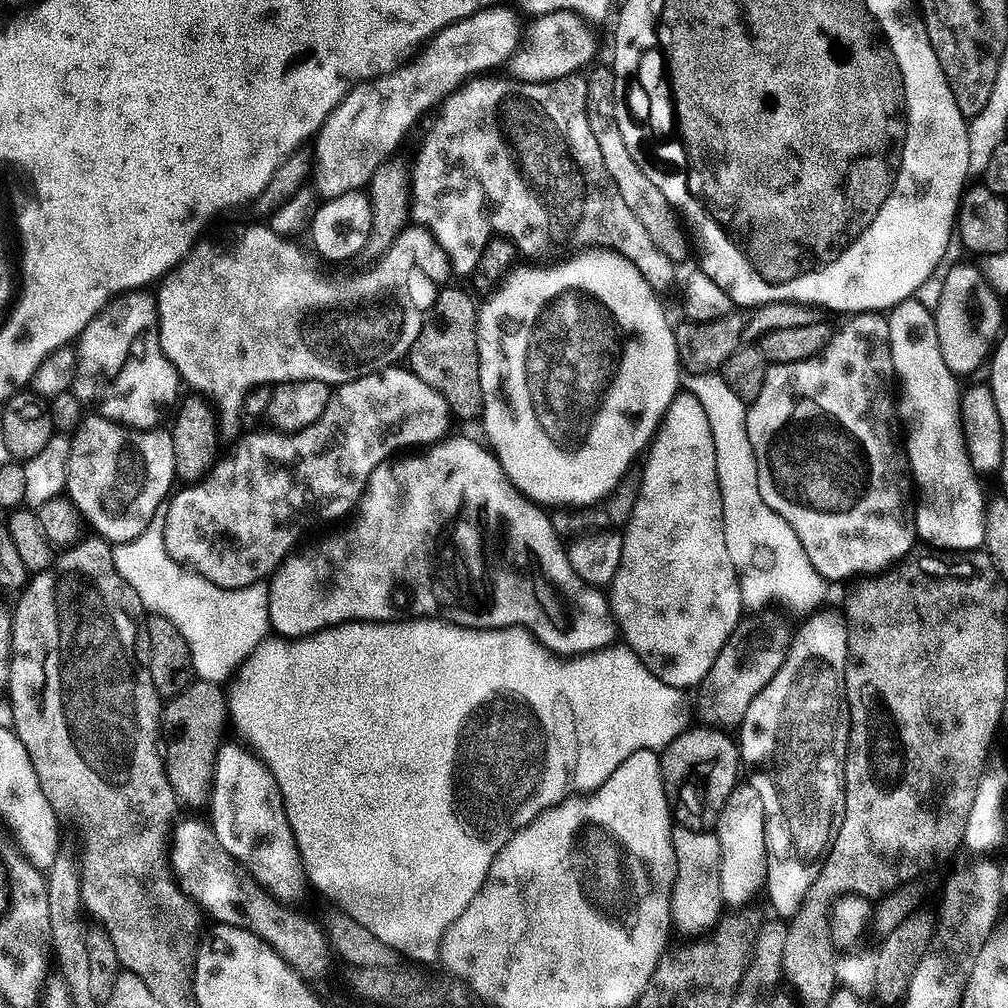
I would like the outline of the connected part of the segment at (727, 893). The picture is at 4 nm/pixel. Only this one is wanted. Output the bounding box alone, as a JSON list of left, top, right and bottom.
[714,783,766,909]

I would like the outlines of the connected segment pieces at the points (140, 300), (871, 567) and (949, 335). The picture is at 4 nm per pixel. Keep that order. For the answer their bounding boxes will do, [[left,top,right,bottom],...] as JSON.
[[70,290,182,428],[744,312,918,582],[934,262,1002,378]]

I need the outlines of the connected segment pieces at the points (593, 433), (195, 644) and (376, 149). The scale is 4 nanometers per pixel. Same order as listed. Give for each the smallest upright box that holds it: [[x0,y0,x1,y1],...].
[[476,248,682,506],[112,507,270,685],[310,6,522,201]]

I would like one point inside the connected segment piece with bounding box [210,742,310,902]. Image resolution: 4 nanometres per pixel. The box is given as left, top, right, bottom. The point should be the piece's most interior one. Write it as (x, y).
(248, 817)

